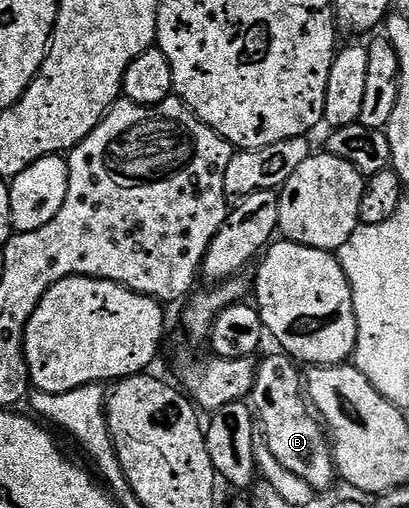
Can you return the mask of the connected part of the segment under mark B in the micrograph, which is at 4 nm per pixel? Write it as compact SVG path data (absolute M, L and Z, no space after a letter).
M286 352L274 353L259 362L259 371L249 399L257 415L258 425L262 425L262 437L271 434L271 440L266 444L268 448L275 446L273 456L279 454L277 460L281 465L301 480L305 480L315 492L332 489L337 475L328 435L320 419L309 409L305 386L301 381L301 374L295 371L296 363L291 355Z

